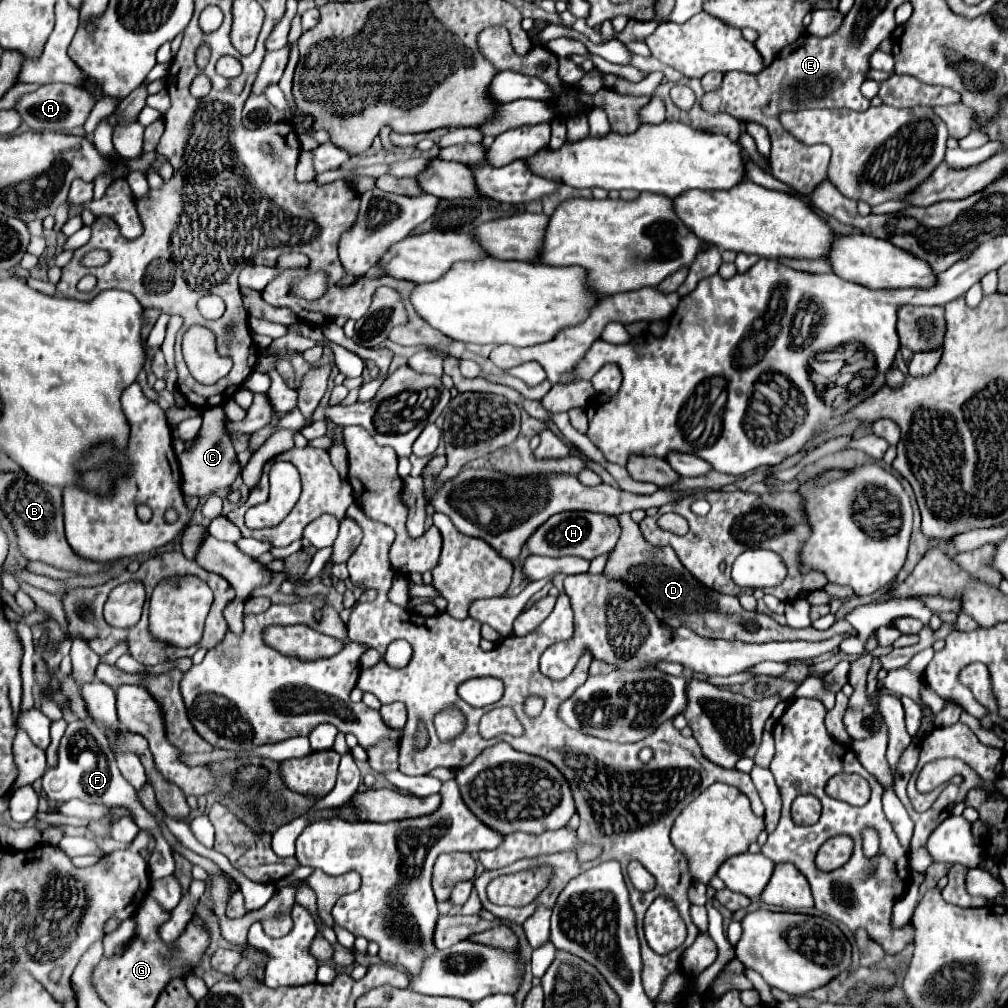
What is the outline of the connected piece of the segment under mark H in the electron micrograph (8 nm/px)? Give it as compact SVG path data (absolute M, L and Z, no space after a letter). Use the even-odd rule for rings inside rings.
M561 512L557 516L551 516L543 526L539 526L535 534L527 540L527 546L531 554L553 556L553 558L573 554L585 560L593 560L615 548L617 534L621 534L621 528L615 516L595 512Z

